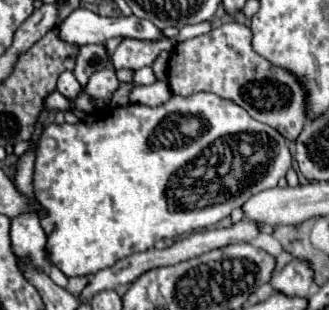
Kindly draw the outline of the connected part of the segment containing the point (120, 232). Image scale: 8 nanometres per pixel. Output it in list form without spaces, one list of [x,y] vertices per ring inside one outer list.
[[[196,92],[190,96],[170,96],[160,106],[144,106],[144,104],[126,104],[120,108],[108,108],[108,110],[98,110],[92,114],[86,114],[76,126],[72,124],[48,124],[42,130],[42,138],[36,150],[36,160],[34,160],[34,176],[32,176],[32,188],[36,200],[42,204],[48,214],[42,216],[42,228],[48,234],[48,252],[50,252],[50,262],[56,264],[66,276],[86,276],[94,274],[102,268],[110,268],[116,260],[126,258],[136,252],[144,252],[154,246],[156,240],[162,238],[176,238],[190,234],[194,230],[202,230],[208,226],[218,224],[222,218],[228,218],[234,208],[240,208],[248,198],[254,194],[274,188],[278,180],[288,172],[292,166],[292,154],[286,146],[286,140],[280,132],[270,128],[268,124],[262,124],[254,120],[244,108],[238,108],[234,100],[226,100],[208,92]]]

